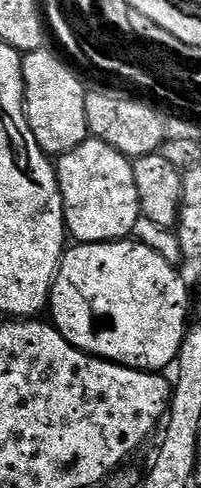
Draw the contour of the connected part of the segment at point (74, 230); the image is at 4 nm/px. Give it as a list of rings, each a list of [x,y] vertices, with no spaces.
[[[94,137],[77,145],[77,149],[58,156],[57,174],[63,198],[63,216],[67,222],[67,234],[75,243],[113,243],[131,235],[133,225],[141,217],[137,181],[133,181],[131,164],[132,160],[113,149],[113,145],[105,145],[105,141]]]

